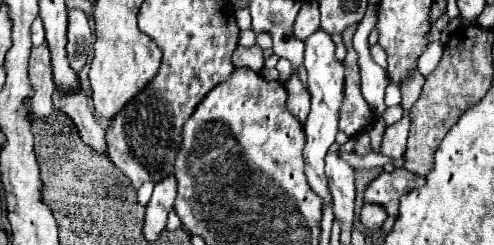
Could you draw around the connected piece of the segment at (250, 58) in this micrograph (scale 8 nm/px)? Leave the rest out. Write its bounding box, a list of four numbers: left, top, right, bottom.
[231,46,263,74]

